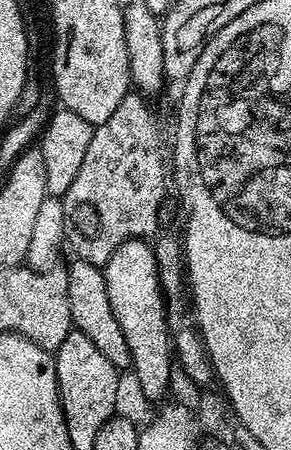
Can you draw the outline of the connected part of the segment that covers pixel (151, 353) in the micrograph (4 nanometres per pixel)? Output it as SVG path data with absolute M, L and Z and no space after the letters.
M132 238L115 248L103 269L107 300L111 300L111 312L115 312L119 328L123 328L123 340L127 340L131 352L131 371L137 377L137 386L147 401L157 402L169 394L175 355L165 315L165 295L161 288L156 249L144 238Z

